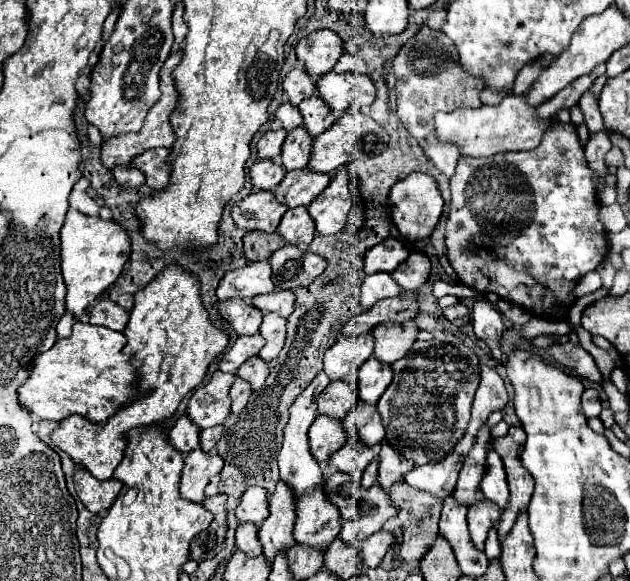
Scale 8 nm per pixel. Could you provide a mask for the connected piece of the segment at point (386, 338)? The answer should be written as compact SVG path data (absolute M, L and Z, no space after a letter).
M403 321L399 323L399 327L377 325L373 329L375 355L385 363L393 363L405 357L405 353L409 351L409 347L413 347L417 339L417 333L419 333L419 327L415 321Z

